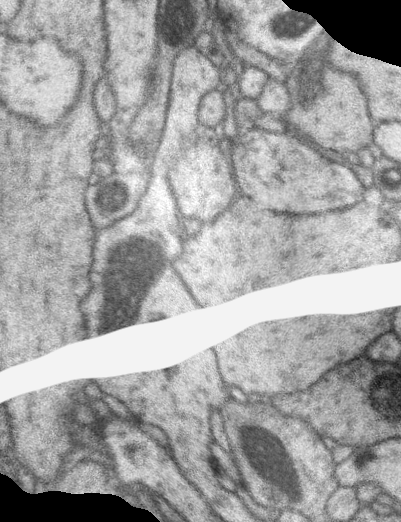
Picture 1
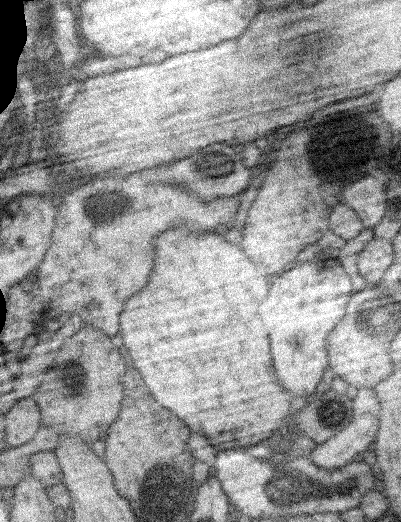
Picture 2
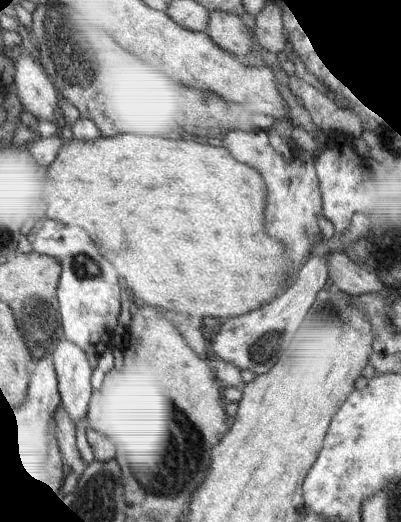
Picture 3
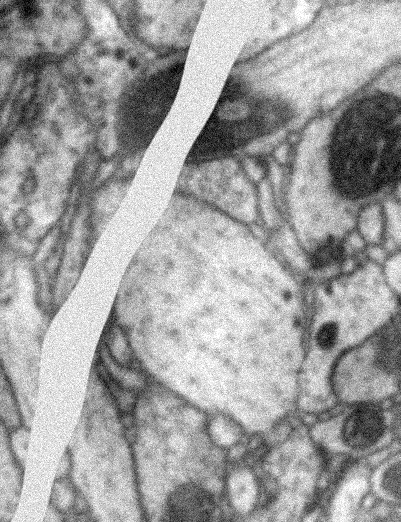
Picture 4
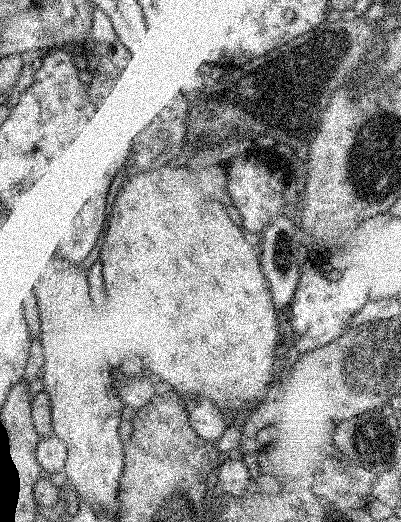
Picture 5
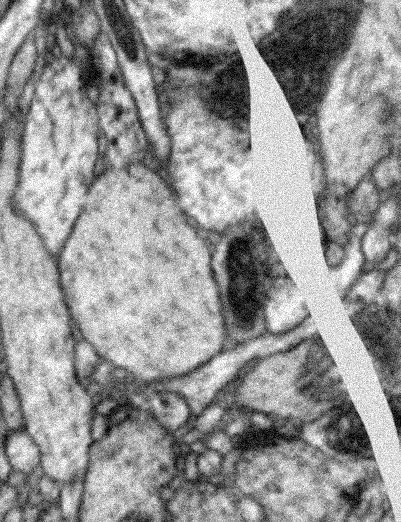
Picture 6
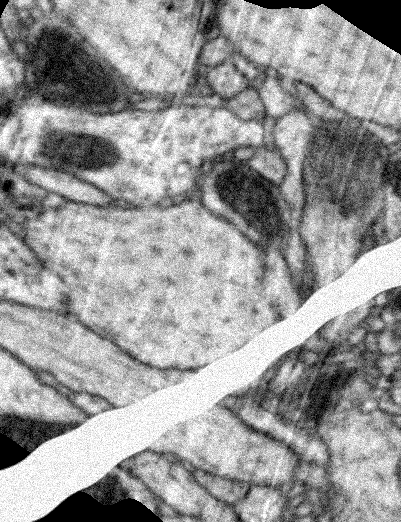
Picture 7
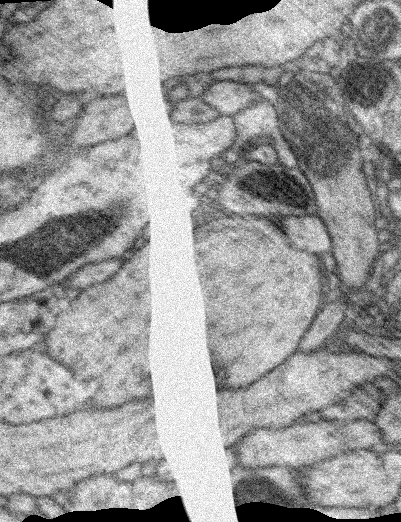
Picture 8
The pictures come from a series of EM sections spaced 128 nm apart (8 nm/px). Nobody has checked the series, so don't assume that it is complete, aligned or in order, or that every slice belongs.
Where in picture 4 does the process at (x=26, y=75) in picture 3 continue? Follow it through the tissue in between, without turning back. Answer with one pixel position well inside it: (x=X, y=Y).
(x=243, y=491)

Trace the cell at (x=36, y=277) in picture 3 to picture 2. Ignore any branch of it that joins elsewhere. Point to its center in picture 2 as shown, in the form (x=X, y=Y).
(x=359, y=348)

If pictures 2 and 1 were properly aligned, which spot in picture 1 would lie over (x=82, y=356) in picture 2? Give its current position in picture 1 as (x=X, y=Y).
(x=255, y=443)

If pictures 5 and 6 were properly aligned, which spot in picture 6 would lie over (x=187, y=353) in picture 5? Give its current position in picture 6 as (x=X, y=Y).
(x=151, y=352)

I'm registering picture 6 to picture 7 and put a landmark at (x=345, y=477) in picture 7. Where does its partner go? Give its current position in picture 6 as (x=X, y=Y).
(x=71, y=516)

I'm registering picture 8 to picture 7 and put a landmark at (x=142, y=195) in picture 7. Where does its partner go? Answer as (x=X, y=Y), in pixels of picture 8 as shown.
(x=116, y=251)

